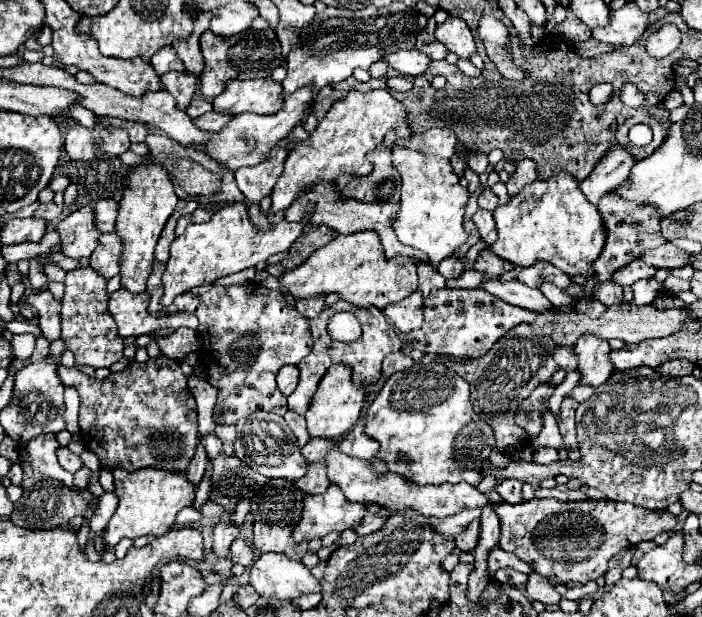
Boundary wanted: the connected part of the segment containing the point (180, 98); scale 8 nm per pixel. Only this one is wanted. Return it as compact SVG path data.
M167 72L161 76L161 84L163 84L163 90L173 94L173 98L177 100L177 108L181 108L181 110L189 108L191 98L197 90L195 76L187 74L187 72Z

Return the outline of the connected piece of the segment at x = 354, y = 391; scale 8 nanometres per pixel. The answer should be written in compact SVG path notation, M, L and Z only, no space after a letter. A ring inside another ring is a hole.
M333 364L325 374L325 378L321 380L317 394L313 396L313 402L309 406L309 412L305 414L309 434L319 438L337 438L347 434L361 416L365 402L367 402L367 384L353 382L353 368L349 368L347 364Z

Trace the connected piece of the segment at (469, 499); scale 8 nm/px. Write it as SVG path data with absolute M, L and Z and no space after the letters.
M331 448L325 456L327 464L327 478L335 486L341 488L345 498L349 502L361 502L361 504L377 504L379 508L387 508L389 512L405 512L405 510L415 510L425 518L445 518L461 512L463 508L483 508L489 504L489 498L481 494L477 488L473 488L467 482L459 484L415 484L413 480L395 474L395 472L373 472L369 464L361 458L351 458L343 454L339 448Z

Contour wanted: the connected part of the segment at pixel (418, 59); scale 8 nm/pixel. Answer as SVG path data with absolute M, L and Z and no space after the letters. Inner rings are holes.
M405 50L405 52L393 52L389 56L385 56L385 60L391 64L393 70L397 70L399 74L403 76L417 76L417 74L423 74L431 60L417 52L417 50Z

